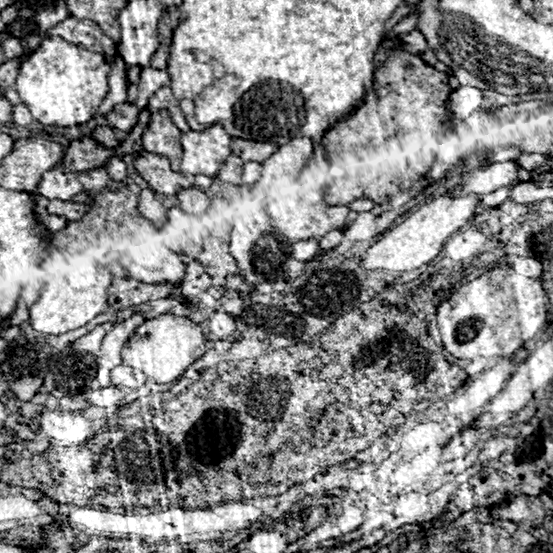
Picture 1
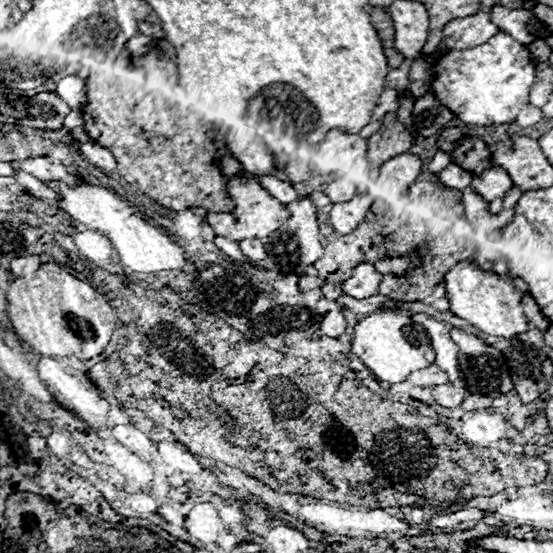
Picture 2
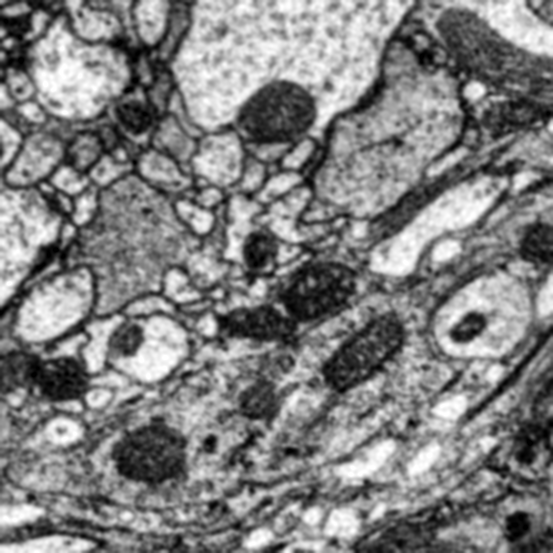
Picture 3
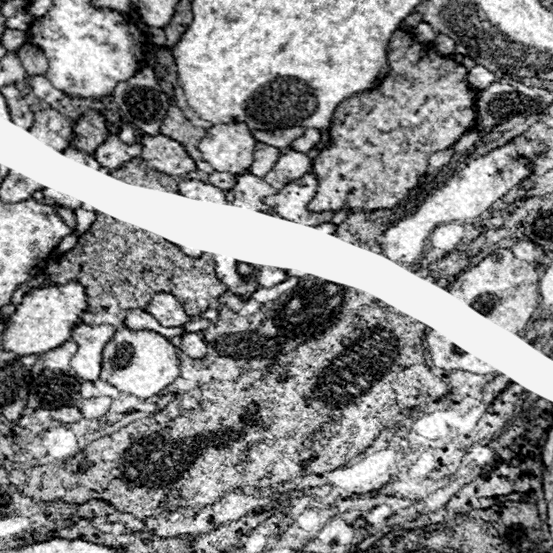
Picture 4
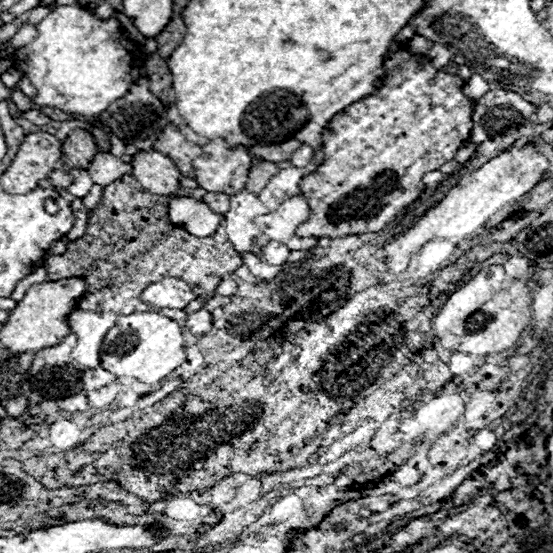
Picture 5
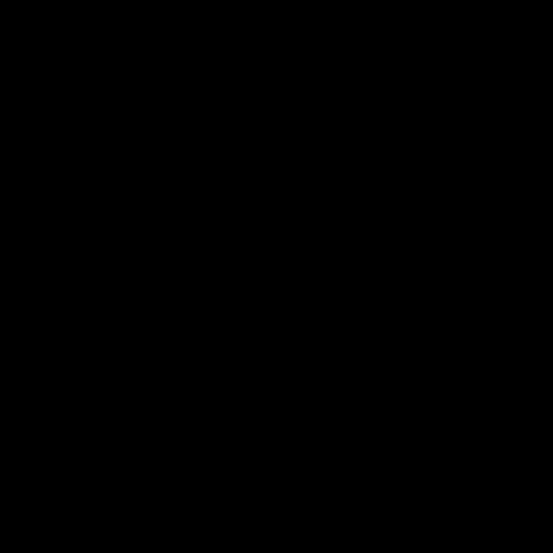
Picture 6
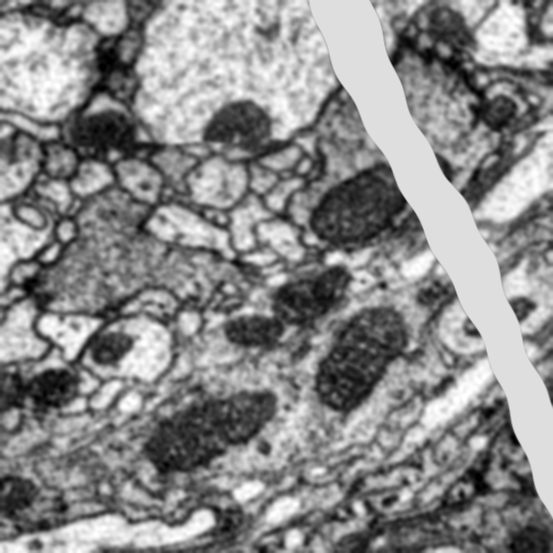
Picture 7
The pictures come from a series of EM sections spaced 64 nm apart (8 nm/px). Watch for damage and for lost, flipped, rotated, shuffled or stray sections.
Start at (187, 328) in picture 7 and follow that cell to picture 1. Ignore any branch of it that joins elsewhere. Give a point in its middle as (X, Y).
(223, 325)

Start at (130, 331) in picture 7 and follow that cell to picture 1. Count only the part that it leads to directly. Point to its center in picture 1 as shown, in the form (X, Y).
(165, 346)

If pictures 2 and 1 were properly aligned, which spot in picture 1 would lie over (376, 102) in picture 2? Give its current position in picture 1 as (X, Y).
(175, 102)

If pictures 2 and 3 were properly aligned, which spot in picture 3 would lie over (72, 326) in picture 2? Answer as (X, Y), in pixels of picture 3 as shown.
(472, 329)

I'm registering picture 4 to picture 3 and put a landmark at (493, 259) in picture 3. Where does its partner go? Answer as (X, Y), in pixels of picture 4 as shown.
(500, 243)

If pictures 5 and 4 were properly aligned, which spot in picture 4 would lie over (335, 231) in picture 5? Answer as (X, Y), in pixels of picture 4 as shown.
(343, 214)

